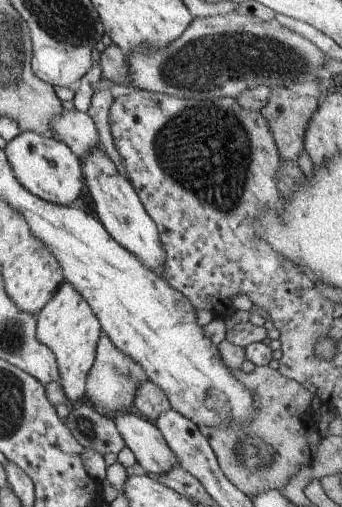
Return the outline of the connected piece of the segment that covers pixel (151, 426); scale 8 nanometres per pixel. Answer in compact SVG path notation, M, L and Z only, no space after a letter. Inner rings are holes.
M126 413L118 415L115 418L115 424L125 445L132 450L132 453L135 453L137 465L143 472L148 473L151 477L156 477L168 472L173 466L179 466L176 455L172 453L164 436L160 433L154 422L142 419L142 417L138 417L132 413Z

